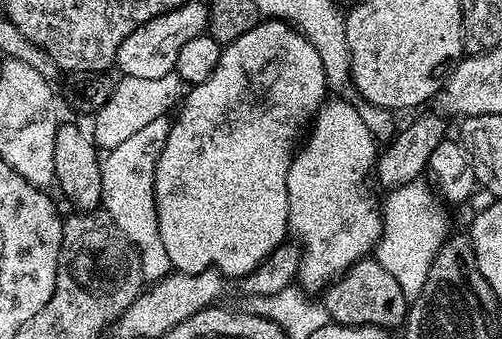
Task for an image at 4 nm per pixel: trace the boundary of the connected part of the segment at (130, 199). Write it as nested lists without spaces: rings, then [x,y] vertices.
[[[167,116],[146,123],[146,127],[134,131],[130,139],[125,139],[123,143],[118,143],[118,147],[107,150],[100,162],[104,192],[102,205],[105,210],[108,208],[107,220],[115,226],[119,236],[134,250],[136,260],[140,262],[140,276],[148,283],[160,281],[170,272],[166,247],[162,247],[162,239],[158,231],[156,196],[152,194],[156,160],[160,158],[160,152],[166,143],[169,124]]]

